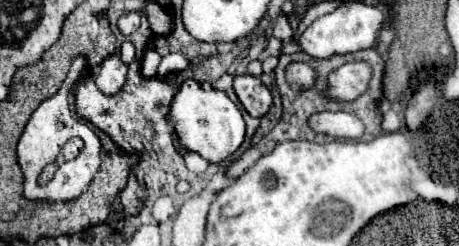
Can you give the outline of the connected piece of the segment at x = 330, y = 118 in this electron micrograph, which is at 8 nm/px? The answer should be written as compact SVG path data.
M318 112L310 116L308 124L314 132L324 132L346 140L356 140L364 134L362 120L346 112Z

